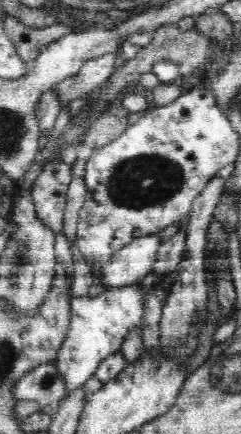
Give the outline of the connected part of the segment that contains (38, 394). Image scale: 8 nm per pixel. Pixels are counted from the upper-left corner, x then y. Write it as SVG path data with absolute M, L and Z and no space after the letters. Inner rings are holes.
M54 362L40 364L16 383L16 402L32 400L41 405L40 412L51 412L47 404L59 402L67 394L66 387L67 381Z

